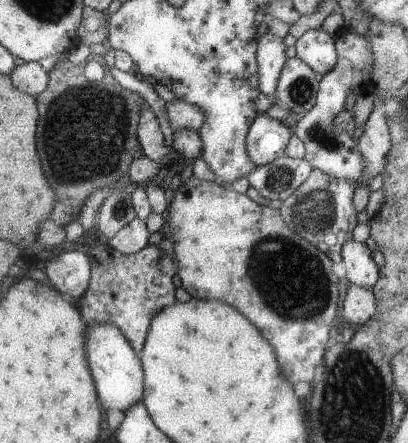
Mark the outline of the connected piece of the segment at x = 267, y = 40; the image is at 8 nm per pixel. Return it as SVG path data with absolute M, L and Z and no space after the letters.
M272 32L260 36L259 48L256 50L258 61L260 94L267 96L273 105L281 105L276 98L276 84L284 62L286 62L285 46L281 38Z

